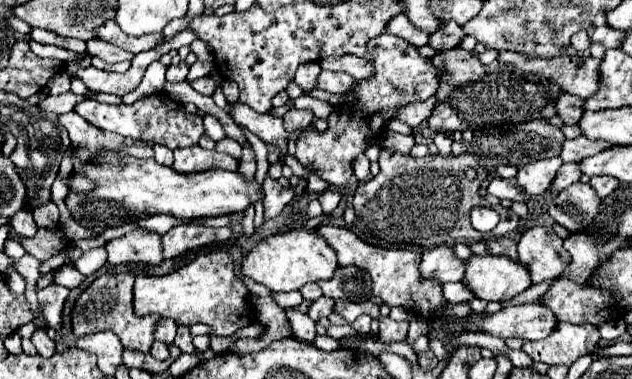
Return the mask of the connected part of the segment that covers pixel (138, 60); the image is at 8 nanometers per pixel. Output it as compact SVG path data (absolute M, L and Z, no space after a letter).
M180 31L172 39L164 41L160 47L146 51L146 53L138 53L132 59L132 67L126 73L106 73L106 71L100 71L96 67L80 67L75 62L67 63L66 71L69 67L70 74L78 75L90 91L114 93L114 95L122 97L122 95L134 91L140 85L142 75L152 61L158 61L162 55L170 53L172 49L180 49L182 45L190 45L194 39L196 39L196 35L192 31Z

